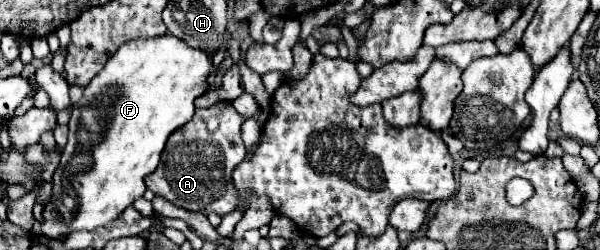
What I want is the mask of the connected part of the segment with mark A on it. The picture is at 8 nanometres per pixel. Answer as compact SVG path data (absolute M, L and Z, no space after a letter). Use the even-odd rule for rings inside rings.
M229 103L197 109L189 123L171 133L159 167L147 177L147 189L189 211L201 211L203 215L231 213L237 205L231 173L245 159L245 145L241 139L243 121L245 119Z

